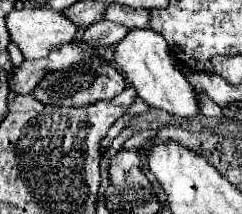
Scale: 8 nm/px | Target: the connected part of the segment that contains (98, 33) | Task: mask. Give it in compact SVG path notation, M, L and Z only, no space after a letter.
M98 21L84 31L84 41L92 41L98 45L116 45L120 43L130 29L112 21Z

